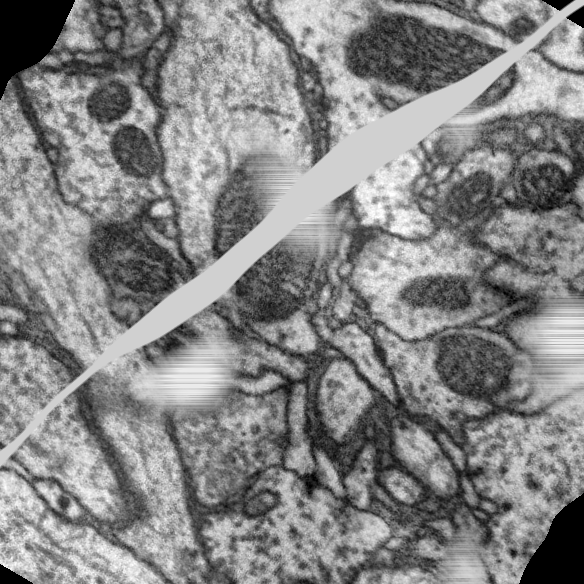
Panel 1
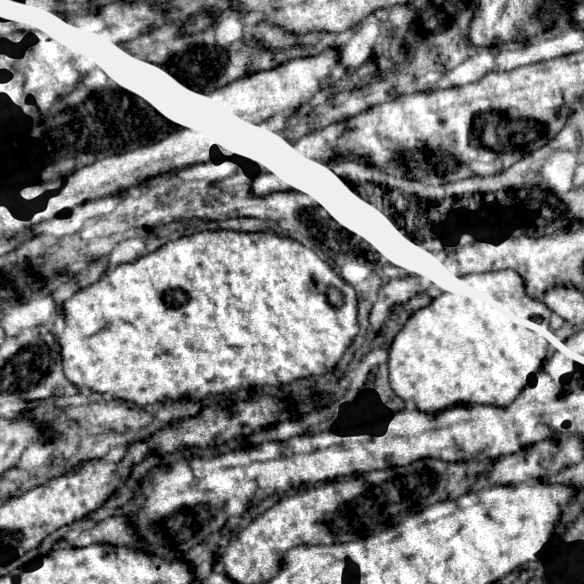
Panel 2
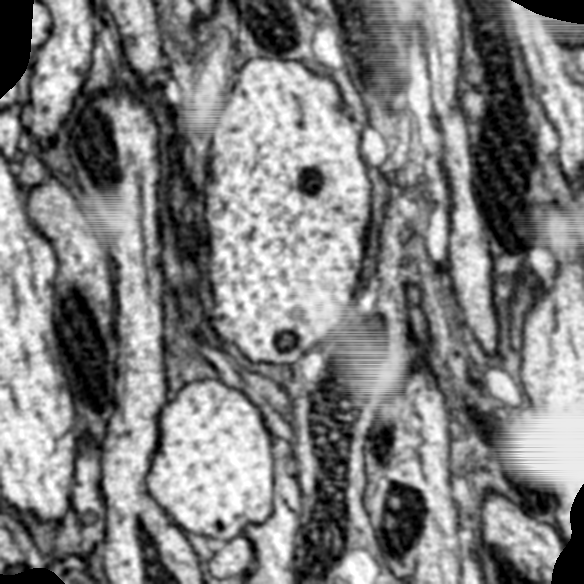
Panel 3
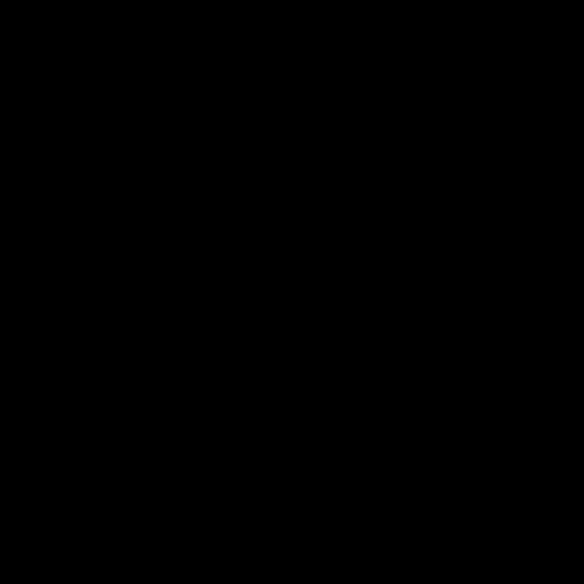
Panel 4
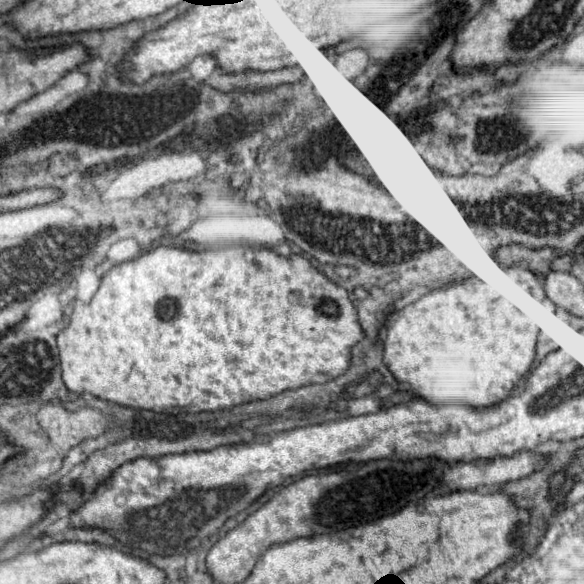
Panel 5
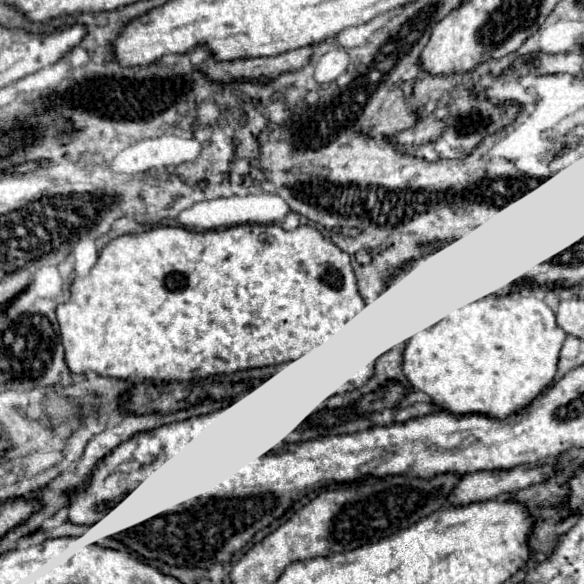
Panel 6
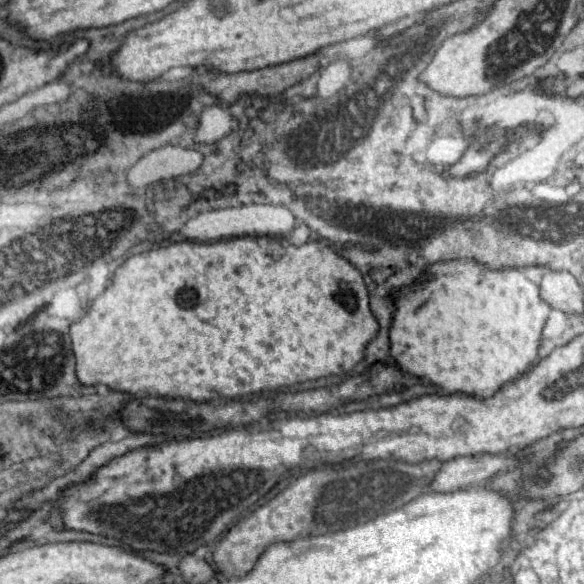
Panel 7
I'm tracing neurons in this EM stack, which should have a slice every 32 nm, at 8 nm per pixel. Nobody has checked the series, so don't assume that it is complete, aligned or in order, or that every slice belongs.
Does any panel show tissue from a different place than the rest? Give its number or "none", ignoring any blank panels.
1

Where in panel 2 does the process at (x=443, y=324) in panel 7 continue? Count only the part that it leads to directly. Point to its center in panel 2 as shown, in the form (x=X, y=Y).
(x=478, y=341)

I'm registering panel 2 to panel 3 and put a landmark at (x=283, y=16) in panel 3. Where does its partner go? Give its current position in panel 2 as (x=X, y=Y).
(x=19, y=357)

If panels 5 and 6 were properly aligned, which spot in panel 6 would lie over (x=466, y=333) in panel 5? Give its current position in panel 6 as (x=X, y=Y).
(x=489, y=348)

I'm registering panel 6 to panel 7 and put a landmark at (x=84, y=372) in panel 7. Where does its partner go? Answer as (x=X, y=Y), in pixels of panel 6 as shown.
(x=75, y=359)

